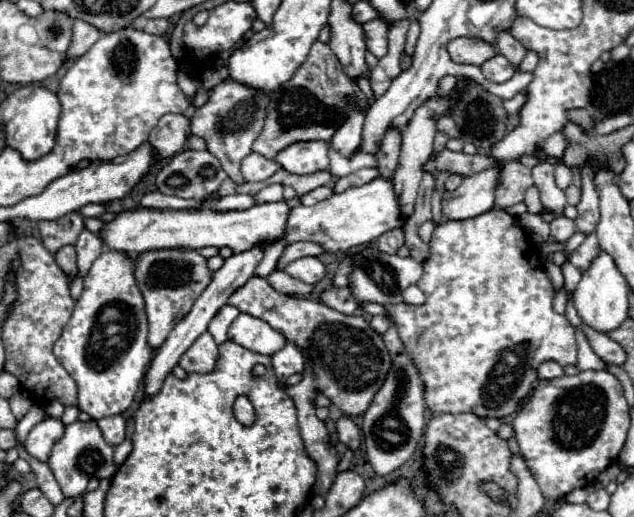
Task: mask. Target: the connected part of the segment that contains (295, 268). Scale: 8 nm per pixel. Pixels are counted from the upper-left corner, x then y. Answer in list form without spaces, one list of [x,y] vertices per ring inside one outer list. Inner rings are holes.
[[[305,256],[305,258],[299,258],[295,262],[291,262],[285,272],[301,282],[307,282],[307,284],[315,284],[319,282],[323,276],[325,276],[325,264],[317,258],[317,256]]]

